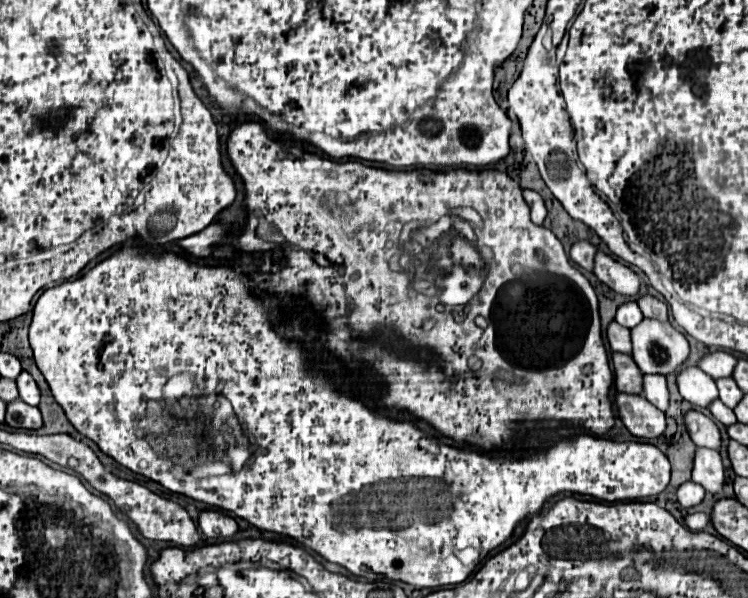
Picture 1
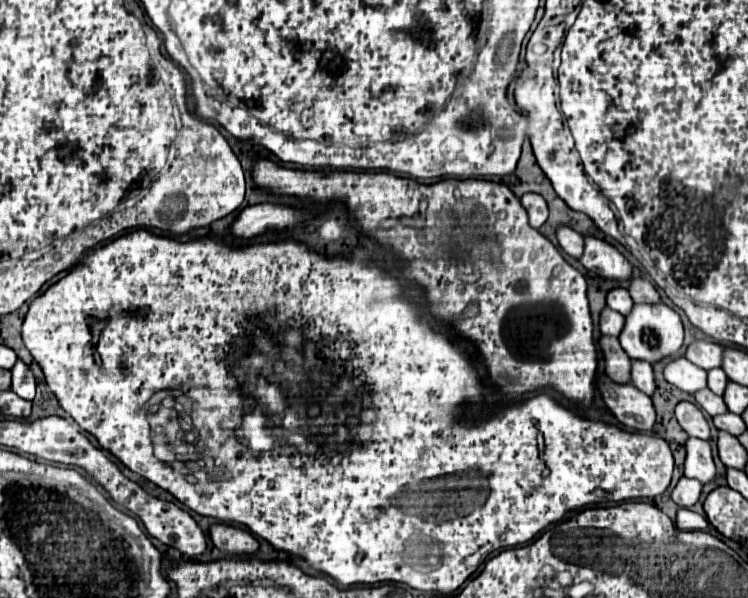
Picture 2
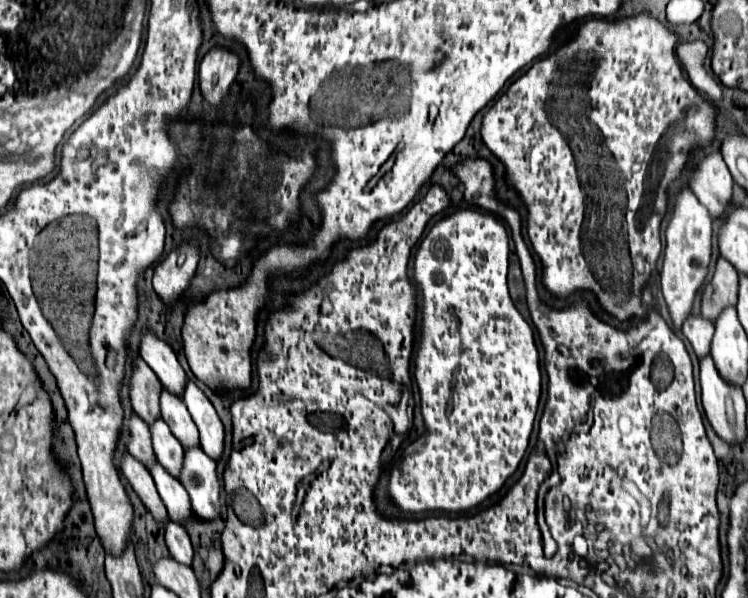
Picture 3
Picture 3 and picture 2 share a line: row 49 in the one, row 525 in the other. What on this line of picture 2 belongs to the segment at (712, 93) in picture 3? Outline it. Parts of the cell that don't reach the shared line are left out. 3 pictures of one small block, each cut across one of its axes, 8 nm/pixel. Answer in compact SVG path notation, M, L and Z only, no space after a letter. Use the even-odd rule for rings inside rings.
M680 508L676 515L676 526L680 530L704 530L708 526L708 522L700 514L696 514L688 508Z

